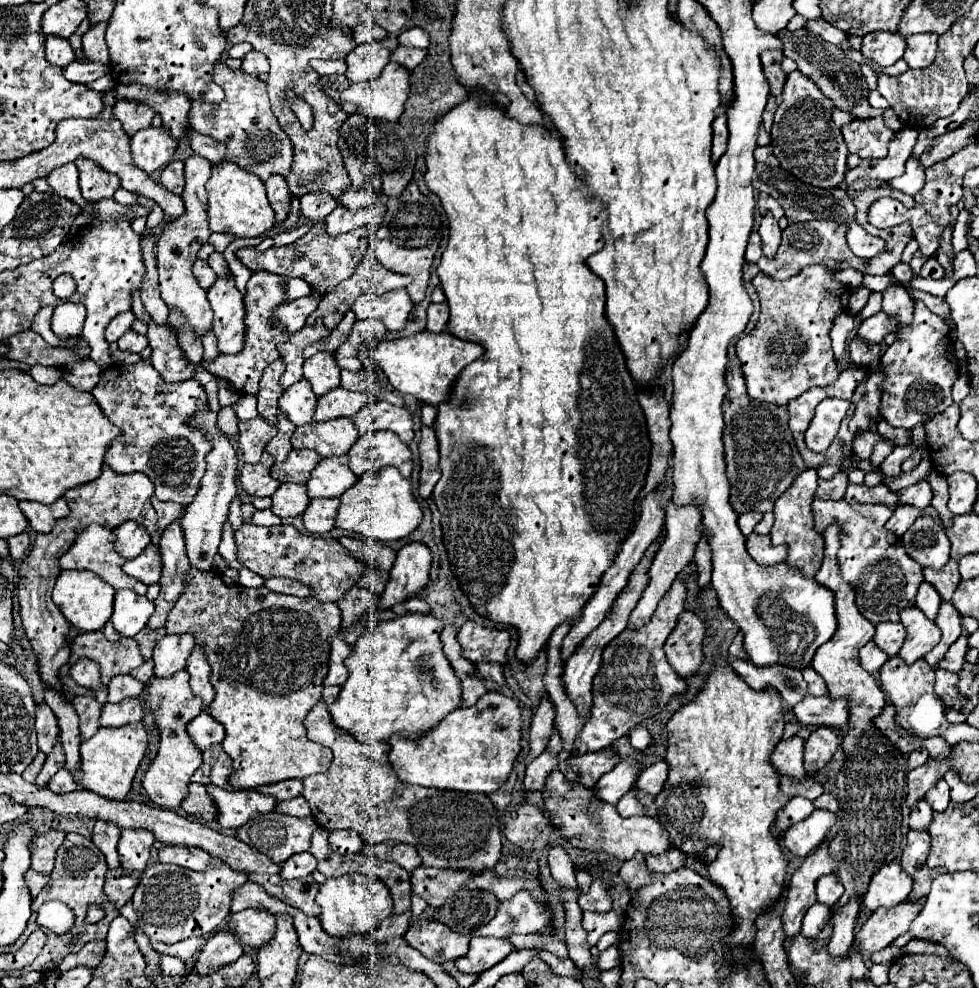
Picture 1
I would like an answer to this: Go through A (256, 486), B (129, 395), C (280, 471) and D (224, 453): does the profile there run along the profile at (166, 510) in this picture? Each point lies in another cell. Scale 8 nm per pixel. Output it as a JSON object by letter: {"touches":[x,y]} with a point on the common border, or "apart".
{"A":"apart","B":{"touches":[169,501]},"C":"apart","D":{"touches":[184,512]}}

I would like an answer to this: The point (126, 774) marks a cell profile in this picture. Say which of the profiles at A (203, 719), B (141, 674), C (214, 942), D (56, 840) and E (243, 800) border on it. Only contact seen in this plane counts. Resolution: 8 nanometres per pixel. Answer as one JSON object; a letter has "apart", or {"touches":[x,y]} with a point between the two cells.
{"A":"apart","B":"apart","C":"apart","D":"apart","E":"apart"}

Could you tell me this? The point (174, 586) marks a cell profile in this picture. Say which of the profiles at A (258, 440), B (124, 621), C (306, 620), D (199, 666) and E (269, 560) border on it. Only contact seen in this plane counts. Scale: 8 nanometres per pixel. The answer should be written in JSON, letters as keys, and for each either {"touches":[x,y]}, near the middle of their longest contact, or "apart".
{"A":"apart","B":{"touches":[152,614]},"C":{"touches":[178,598]},"D":"apart","E":"apart"}

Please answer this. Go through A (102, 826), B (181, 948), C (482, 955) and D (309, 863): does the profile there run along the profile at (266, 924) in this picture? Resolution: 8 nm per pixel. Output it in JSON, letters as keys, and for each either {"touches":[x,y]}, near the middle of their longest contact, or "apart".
{"A":"apart","B":"apart","C":"apart","D":"apart"}

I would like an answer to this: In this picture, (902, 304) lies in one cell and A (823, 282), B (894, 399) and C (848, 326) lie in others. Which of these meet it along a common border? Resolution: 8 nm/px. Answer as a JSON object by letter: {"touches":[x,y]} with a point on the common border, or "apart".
{"A":"apart","B":{"touches":[911,319]},"C":"apart"}

